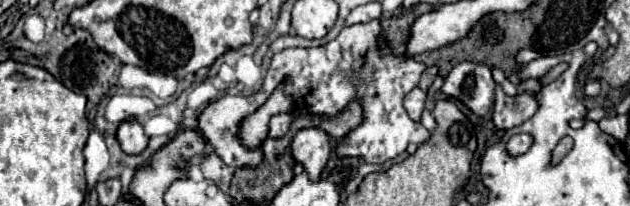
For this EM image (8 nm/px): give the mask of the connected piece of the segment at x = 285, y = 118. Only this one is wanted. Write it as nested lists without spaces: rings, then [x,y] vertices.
[[[279,113],[279,115],[273,115],[271,121],[269,121],[269,137],[271,137],[271,139],[283,137],[283,135],[289,131],[291,121],[293,121],[293,113]]]

